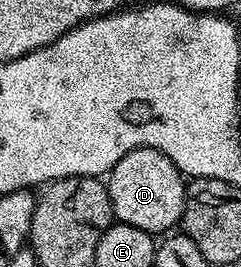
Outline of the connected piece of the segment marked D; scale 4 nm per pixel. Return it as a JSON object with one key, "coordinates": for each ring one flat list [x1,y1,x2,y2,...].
{"coordinates":[[136,148,131,150,126,156,119,158,119,162,107,176,107,187,114,217,120,223,127,226,135,226,144,232,154,234,168,233,180,225,181,215,185,209,186,183,186,177,177,169,175,162,171,162,171,158,167,158,167,154,163,154,154,148]]}

